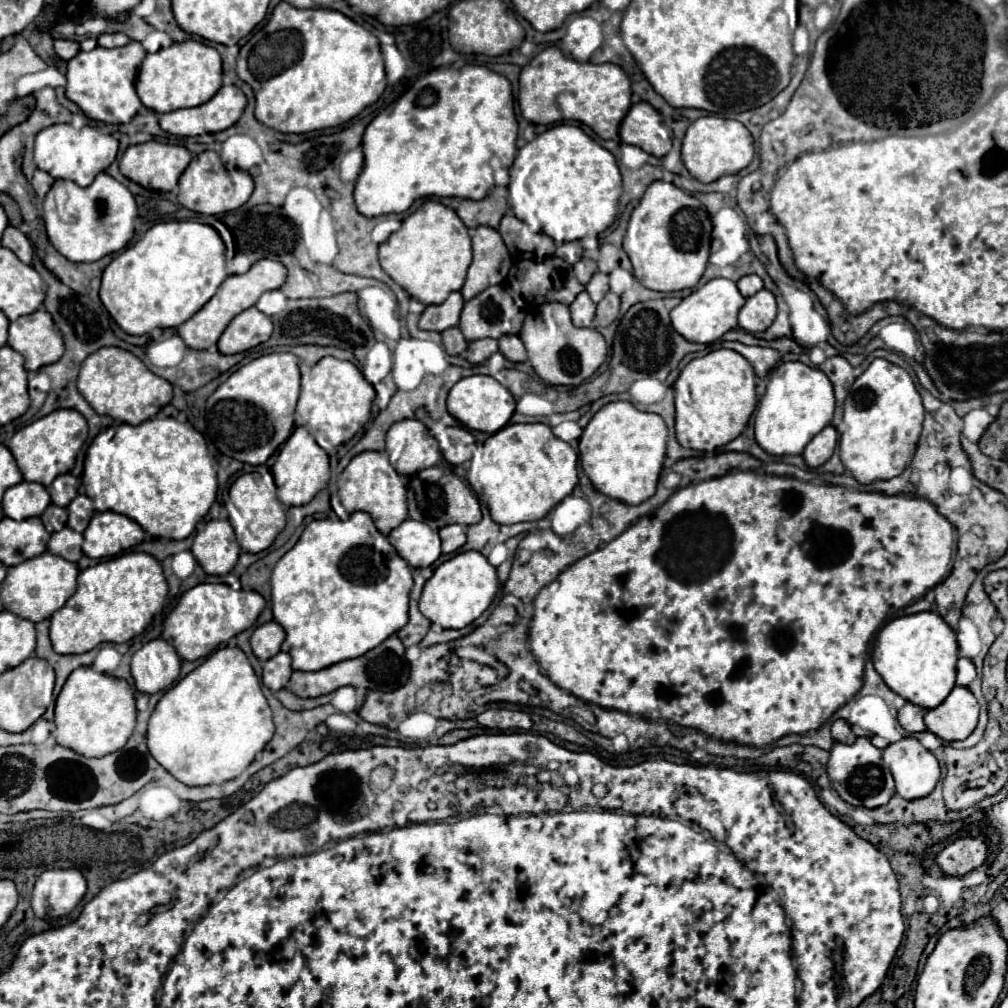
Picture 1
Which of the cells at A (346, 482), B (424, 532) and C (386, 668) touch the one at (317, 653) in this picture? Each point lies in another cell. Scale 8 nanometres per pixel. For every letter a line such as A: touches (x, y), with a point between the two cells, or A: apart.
A: touches (370, 517)
B: touches (398, 553)
C: touches (346, 659)

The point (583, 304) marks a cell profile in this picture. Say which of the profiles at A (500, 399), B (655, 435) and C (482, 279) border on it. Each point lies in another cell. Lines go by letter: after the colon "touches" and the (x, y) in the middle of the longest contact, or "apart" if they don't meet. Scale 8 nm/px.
A: apart
B: apart
C: apart

